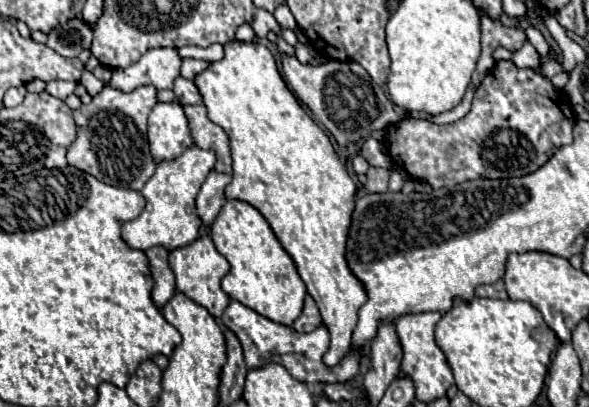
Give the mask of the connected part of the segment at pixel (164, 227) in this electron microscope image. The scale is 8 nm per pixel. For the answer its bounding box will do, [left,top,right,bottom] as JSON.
[122,145,214,251]

